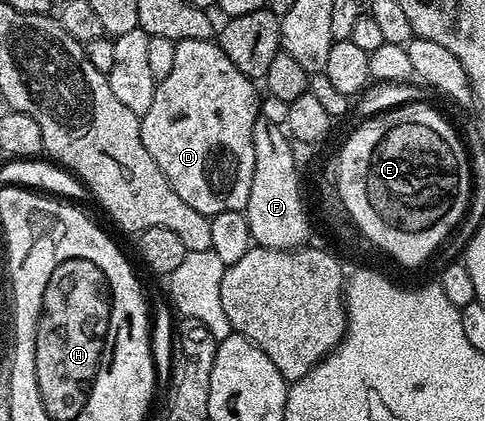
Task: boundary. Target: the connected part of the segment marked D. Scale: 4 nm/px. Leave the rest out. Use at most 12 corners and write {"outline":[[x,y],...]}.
{"outline":[[180,40],[140,118],[176,196],[245,211],[260,94]]}

